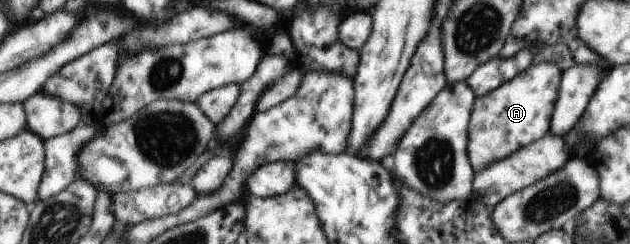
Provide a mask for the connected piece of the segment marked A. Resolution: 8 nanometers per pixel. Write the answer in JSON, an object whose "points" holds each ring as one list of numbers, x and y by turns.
{"points":[[552,63,530,64,524,71,483,96,475,96,467,125,467,158,476,173,486,166,508,158,521,147,536,142,549,131,553,107,556,105,557,91,560,89,561,70]]}

